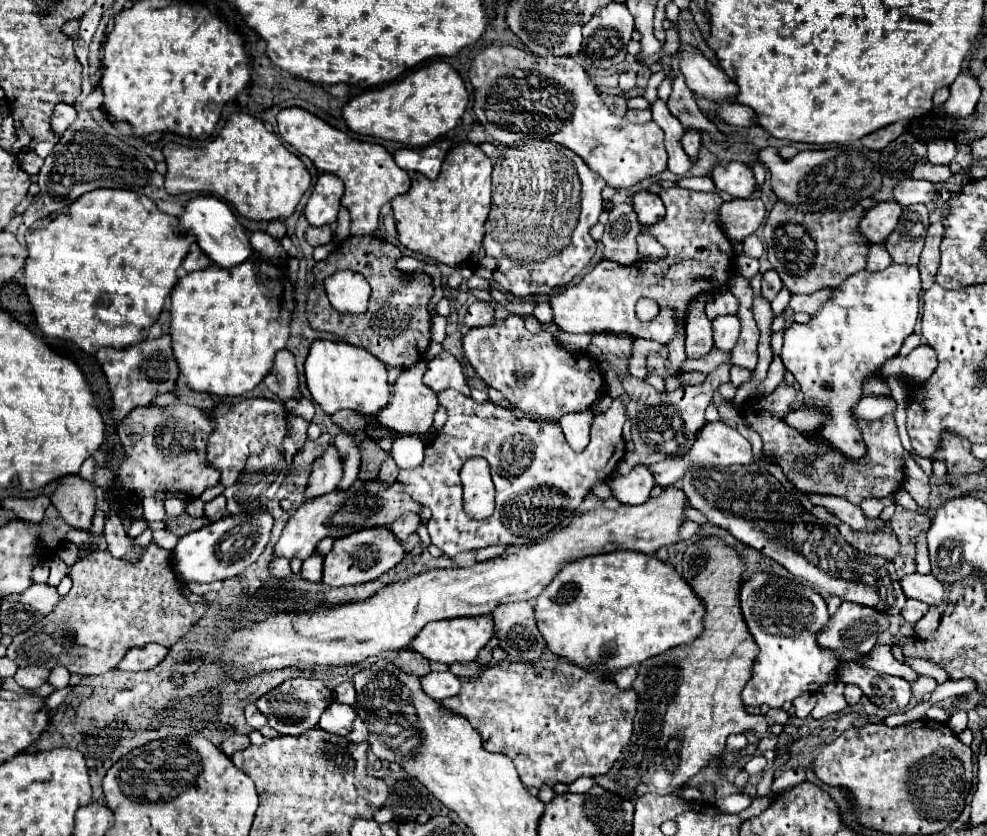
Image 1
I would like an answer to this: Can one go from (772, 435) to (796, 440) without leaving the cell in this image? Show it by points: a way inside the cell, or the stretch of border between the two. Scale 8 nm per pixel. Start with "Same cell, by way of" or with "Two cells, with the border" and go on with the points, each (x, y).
Same cell, by way of (780, 438)

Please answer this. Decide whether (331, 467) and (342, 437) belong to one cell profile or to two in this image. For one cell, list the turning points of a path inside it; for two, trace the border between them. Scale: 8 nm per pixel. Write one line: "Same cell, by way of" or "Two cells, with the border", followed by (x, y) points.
Two cells, with the border (333, 444), (338, 450), (343, 467), (342, 480), (338, 483), (336, 490)

